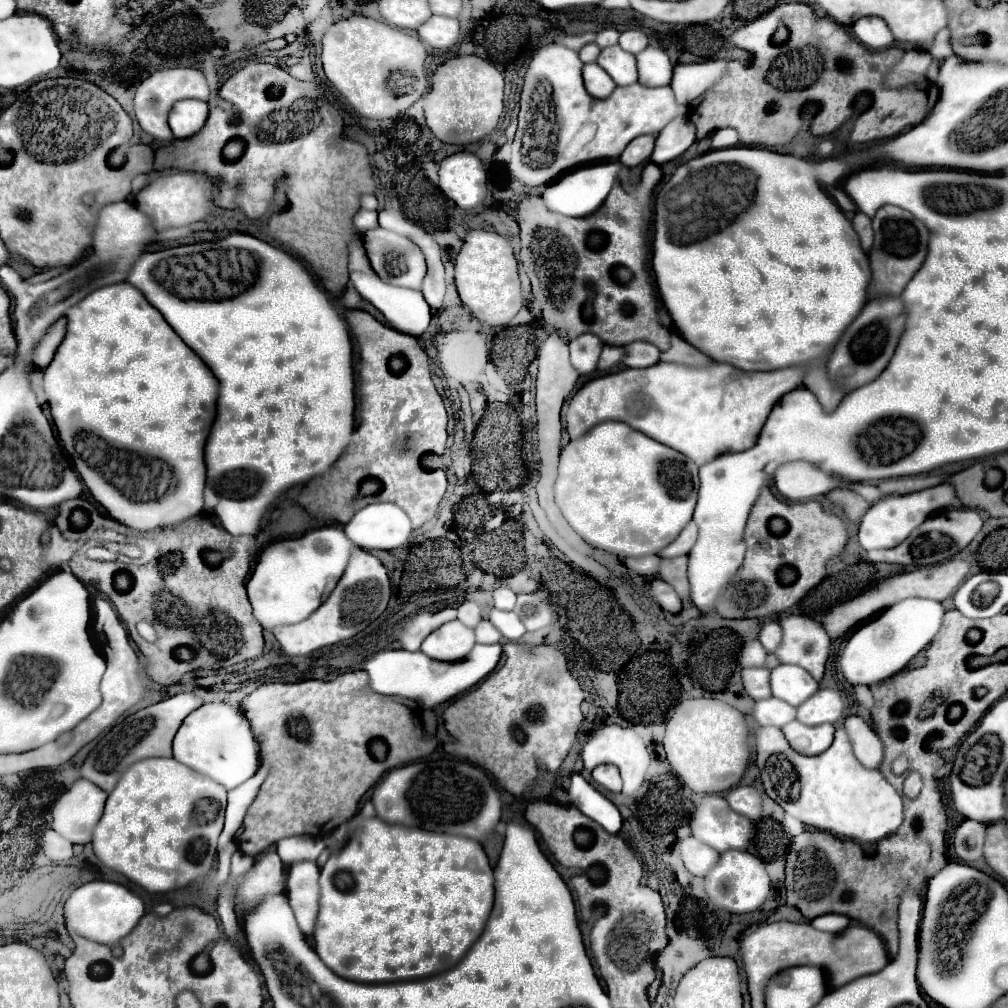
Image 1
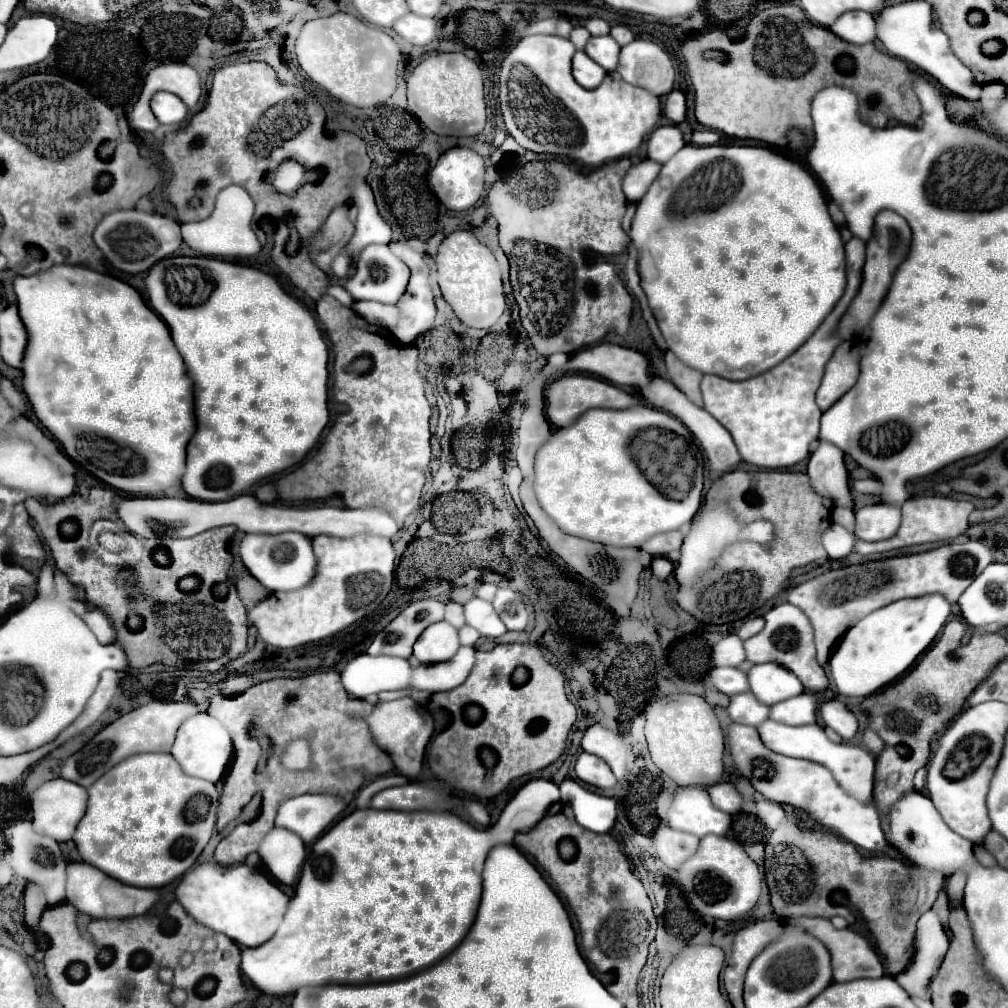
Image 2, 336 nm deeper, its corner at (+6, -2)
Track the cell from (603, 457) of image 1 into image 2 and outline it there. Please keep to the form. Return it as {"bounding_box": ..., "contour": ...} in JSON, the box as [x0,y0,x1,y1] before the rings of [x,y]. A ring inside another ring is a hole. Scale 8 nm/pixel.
{"bounding_box":[534,404,704,546],"contour":[[[642,404],[626,410],[592,408],[586,410],[586,414],[582,414],[574,424],[558,428],[552,438],[536,452],[534,492],[542,510],[560,526],[562,532],[612,546],[640,546],[654,534],[678,530],[684,522],[690,522],[700,508],[704,470],[698,466],[698,474],[692,480],[692,446],[684,444],[678,436],[672,440],[672,436],[662,428],[672,430],[674,434],[690,434],[690,430],[678,418],[664,410]]]}

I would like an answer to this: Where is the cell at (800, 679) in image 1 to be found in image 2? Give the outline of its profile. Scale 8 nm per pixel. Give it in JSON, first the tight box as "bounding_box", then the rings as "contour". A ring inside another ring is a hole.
{"bounding_box":[748,664,804,706],"contour":[[[754,664],[748,670],[748,682],[752,694],[766,706],[804,692],[802,682],[798,682],[790,670],[778,664]]]}

